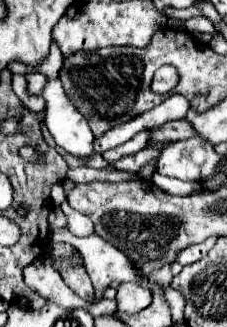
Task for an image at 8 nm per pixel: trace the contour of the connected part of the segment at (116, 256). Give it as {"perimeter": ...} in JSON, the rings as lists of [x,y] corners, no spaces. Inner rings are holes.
{"perimeter":[[[65,227],[51,231],[51,242],[53,243],[71,243],[79,249],[83,255],[86,271],[93,283],[95,289],[95,300],[103,299],[103,291],[111,283],[139,283],[147,285],[147,279],[139,279],[139,271],[135,271],[135,263],[123,255],[117,247],[101,239],[99,235],[91,237],[76,237]]]}

